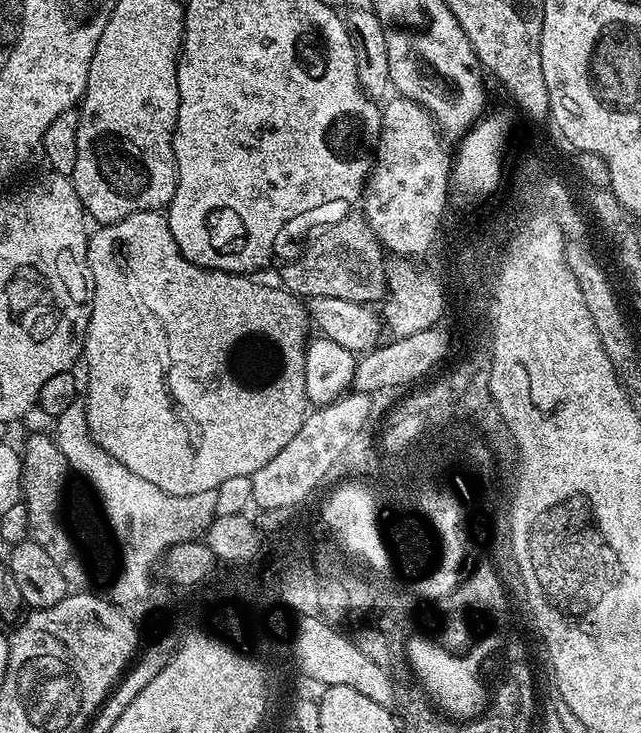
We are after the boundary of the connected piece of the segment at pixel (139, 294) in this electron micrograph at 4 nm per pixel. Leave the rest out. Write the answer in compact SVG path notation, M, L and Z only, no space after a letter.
M163 211L130 214L126 218L119 220L117 224L105 224L95 230L97 232L93 231L88 237L88 265L92 275L92 309L88 319L88 328L84 331L84 351L82 353L82 364L88 367L88 398L86 397L86 403L83 408L93 443L97 445L99 451L105 452L111 460L122 465L126 471L133 472L139 478L144 478L146 482L150 482L158 490L175 496L215 492L218 485L226 482L226 478L234 478L235 476L252 477L255 472L262 470L262 466L266 466L266 462L270 462L270 458L274 458L274 454L278 454L278 450L282 450L282 446L286 446L286 442L290 442L290 438L294 438L294 434L298 434L298 430L302 430L302 422L310 411L310 405L306 398L306 354L304 353L310 339L310 333L308 333L310 317L305 301L299 296L285 292L283 287L275 286L276 288L271 288L268 284L259 284L256 278L248 274L216 272L213 268L200 268L197 264L192 264L178 250L178 246L174 242L174 234L170 234L168 217Z

